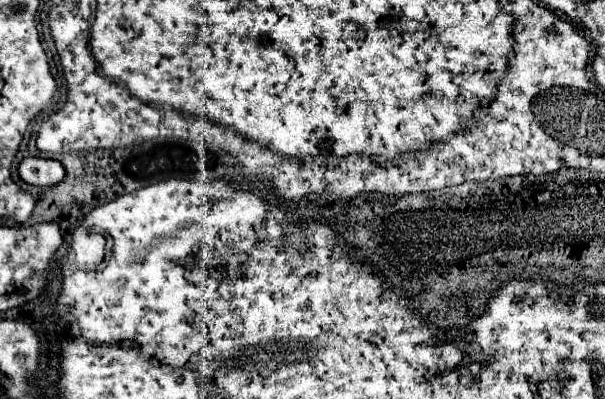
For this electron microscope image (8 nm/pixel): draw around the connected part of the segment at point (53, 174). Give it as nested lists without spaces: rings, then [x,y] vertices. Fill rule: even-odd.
[[[25,158],[19,164],[19,176],[29,186],[49,188],[49,186],[57,186],[63,180],[65,170],[63,170],[63,166],[57,160]]]

